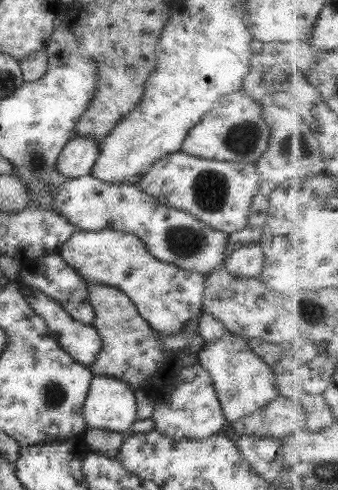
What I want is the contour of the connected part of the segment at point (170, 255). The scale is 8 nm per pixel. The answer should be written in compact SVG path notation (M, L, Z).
M85 175L71 178L51 192L60 215L74 226L89 232L101 229L123 231L135 235L158 261L163 261L185 271L203 275L223 267L229 235L215 230L196 217L179 209L159 203L144 193L136 184L112 184Z

